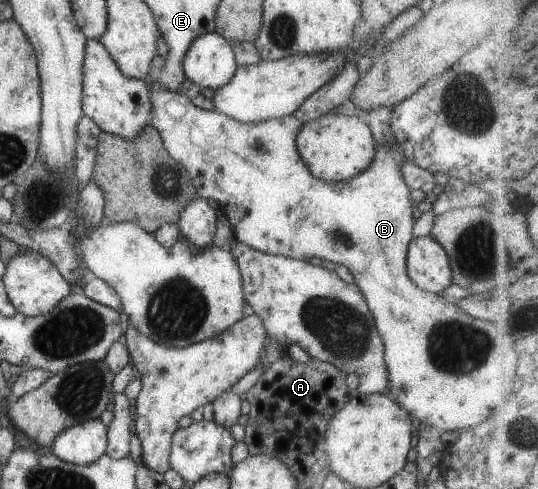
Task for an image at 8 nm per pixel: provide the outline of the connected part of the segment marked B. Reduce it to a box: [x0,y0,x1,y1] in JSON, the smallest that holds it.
[149,78,520,433]

